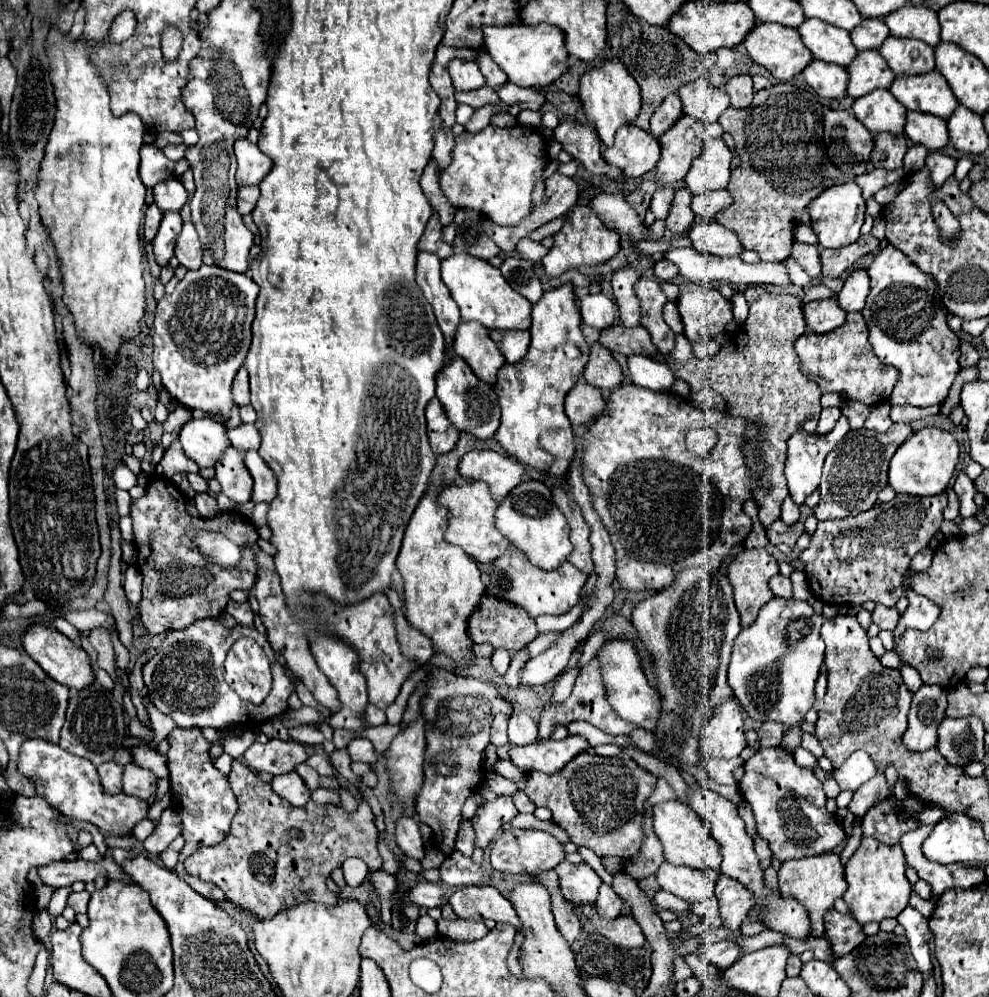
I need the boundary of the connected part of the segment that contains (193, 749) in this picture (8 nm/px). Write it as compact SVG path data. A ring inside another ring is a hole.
M173 728L171 734L167 736L169 740L169 754L167 754L167 766L169 766L169 782L171 782L171 810L175 810L181 818L183 826L183 838L185 846L179 852L179 862L175 872L203 898L213 900L213 902L223 902L225 894L219 890L219 886L211 882L203 882L197 876L191 876L185 870L185 858L199 850L201 846L217 846L221 844L231 830L231 820L237 812L237 798L229 786L229 780L225 774L221 774L209 758L209 748L211 744L203 738L201 730L183 730L183 728Z

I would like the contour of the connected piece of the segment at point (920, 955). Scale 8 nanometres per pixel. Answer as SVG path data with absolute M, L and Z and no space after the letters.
M907 906L897 916L897 922L907 930L907 940L909 940L911 952L913 952L913 956L917 960L919 970L923 972L923 978L927 978L931 974L931 970L933 970L931 960L929 960L929 938L933 936L931 928L929 928L929 920L923 918L911 906Z

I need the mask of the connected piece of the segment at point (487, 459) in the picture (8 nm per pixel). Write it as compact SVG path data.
M473 450L461 458L459 474L461 478L487 482L491 486L491 494L495 494L495 500L501 502L509 490L523 482L525 466L495 450Z

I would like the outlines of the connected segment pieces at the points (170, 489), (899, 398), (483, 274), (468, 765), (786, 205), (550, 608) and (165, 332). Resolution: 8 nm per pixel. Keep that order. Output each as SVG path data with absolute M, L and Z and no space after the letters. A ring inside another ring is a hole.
M155 478L149 482L147 492L143 498L133 500L131 504L131 518L133 518L133 530L135 530L135 546L139 550L137 554L137 566L143 576L143 598L139 602L139 618L147 632L151 634L163 634L167 630L179 630L187 628L197 620L203 618L217 618L227 602L229 602L229 592L231 590L243 590L247 592L253 582L255 582L255 558L249 548L243 548L243 558L239 566L231 570L215 570L213 566L207 566L205 558L201 558L197 546L187 538L187 526L199 526L199 528L211 528L211 530L223 530L221 520L201 520L201 518L191 518L185 510L185 498L179 492L177 498L177 486L165 478Z
M893 244L885 246L875 262L869 266L871 292L863 308L863 318L869 326L869 342L873 344L875 354L881 362L887 362L899 370L899 382L895 384L889 402L891 404L913 404L913 406L933 406L943 404L951 384L961 372L959 364L959 338L947 326L947 308L943 306L939 286L931 274L925 274L915 262L911 262L899 248Z
M451 254L441 262L441 274L451 292L451 298L461 310L461 320L477 320L489 330L527 330L531 326L531 302L517 294L507 284L501 270L493 268L487 260L475 258L471 254Z
M443 668L431 672L429 692L423 698L423 714L425 714L425 780L415 798L415 810L419 814L419 822L427 824L433 830L433 838L443 852L443 856L451 856L455 850L455 838L459 824L463 820L461 808L475 792L473 786L483 782L483 750L489 744L489 730L495 714L503 712L511 716L511 706L499 694L499 690L483 680L457 676Z
M775 84L763 88L755 94L753 102L747 108L727 108L721 118L721 126L735 138L735 150L741 158L741 164L731 172L731 180L727 190L733 196L733 202L727 210L717 214L717 222L725 228L733 230L741 244L747 250L759 254L761 260L767 262L783 262L789 258L791 248L795 244L795 214L807 210L809 202L815 200L823 190L833 184L843 184L851 180L853 174L841 172L829 158L823 142L823 104L817 100L817 94L811 88L799 88L793 84Z
M511 548L507 554L503 554L503 558L497 558L485 574L487 574L485 584L487 584L489 594L495 594L497 598L507 598L509 602L515 602L517 606L523 606L523 610L527 610L527 614L531 614L533 618L537 618L541 614L569 612L579 602L581 588L585 586L585 582L589 578L589 574L581 572L571 562L565 562L563 568L559 568L559 570L545 572L545 570L533 566L527 560L527 556L517 548Z
M201 266L189 270L185 278L177 284L173 294L165 294L157 302L155 330L153 330L153 366L161 374L165 390L183 406L199 408L203 412L217 412L229 420L235 400L231 394L233 376L245 360L251 344L251 322L255 314L255 298L259 286L247 276L223 270L219 266Z

